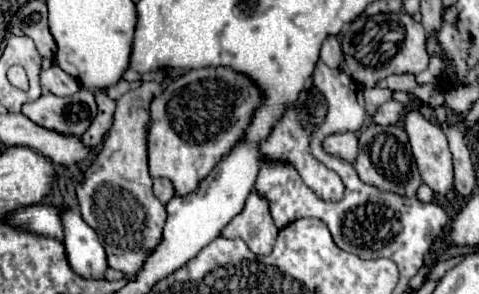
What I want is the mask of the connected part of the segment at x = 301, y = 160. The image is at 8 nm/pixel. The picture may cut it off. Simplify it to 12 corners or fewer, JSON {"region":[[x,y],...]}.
{"region":[[319,90],[287,108],[259,144],[265,160],[291,164],[327,202],[341,178],[311,154],[311,132],[327,114]]}

